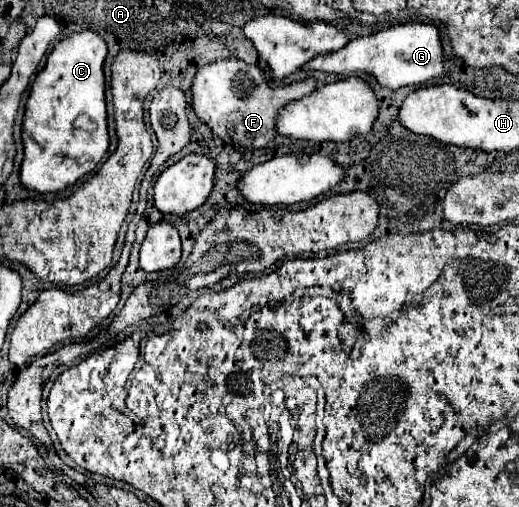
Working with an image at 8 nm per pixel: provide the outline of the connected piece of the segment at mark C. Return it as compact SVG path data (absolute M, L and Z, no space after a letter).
M85 30L61 40L49 54L45 68L37 74L23 120L25 158L21 164L21 182L29 190L41 194L61 192L89 174L105 156L109 148L103 74L105 58L105 40Z

